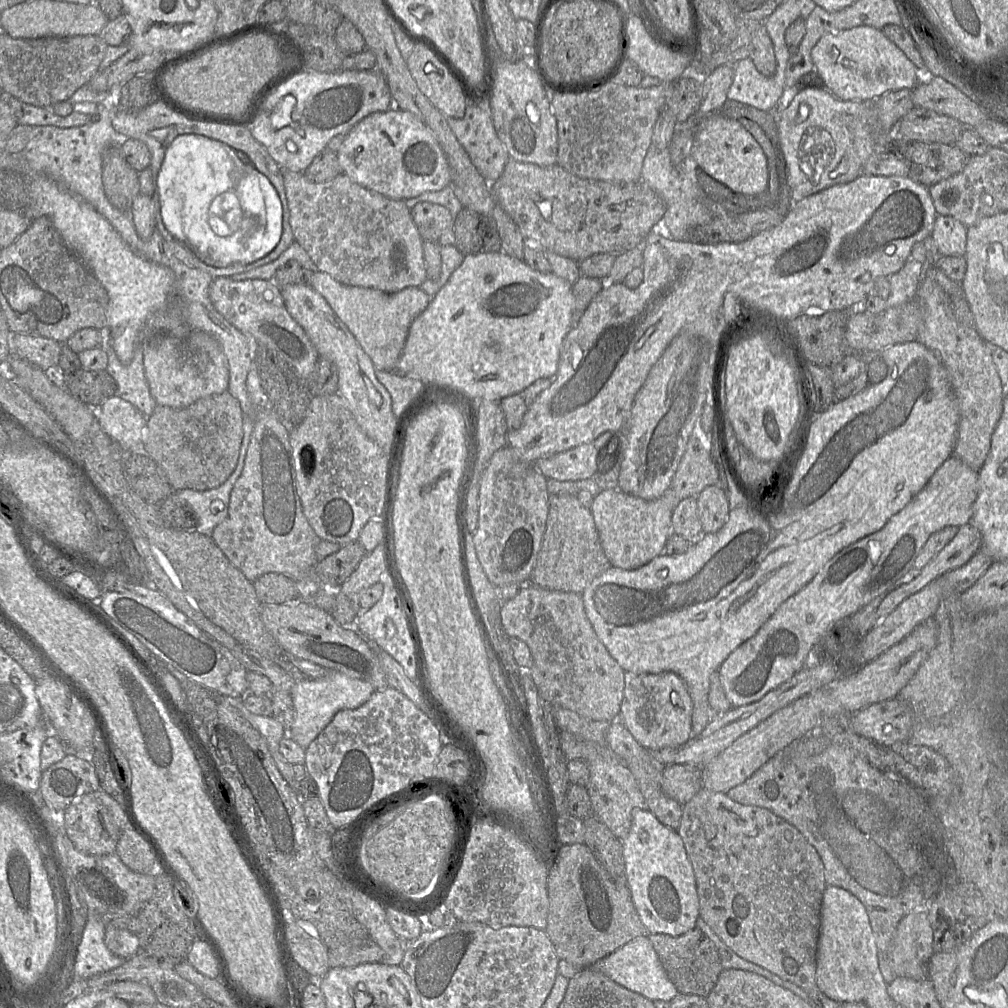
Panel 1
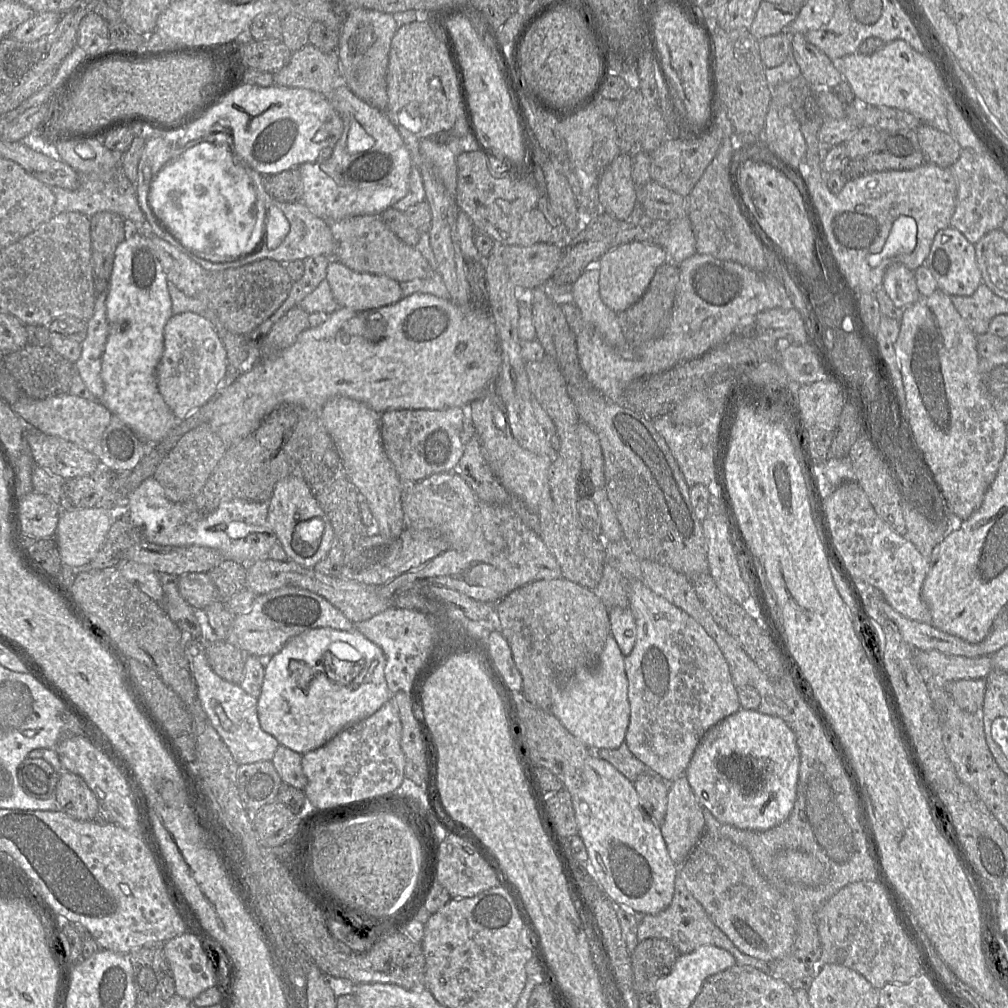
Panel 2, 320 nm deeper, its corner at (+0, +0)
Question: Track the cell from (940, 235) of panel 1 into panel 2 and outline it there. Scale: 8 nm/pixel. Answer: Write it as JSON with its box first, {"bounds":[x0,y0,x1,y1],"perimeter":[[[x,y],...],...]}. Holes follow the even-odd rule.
{"bounds":[924,226,982,296],"perimeter":[[[951,226],[936,233],[924,265],[937,281],[938,289],[949,296],[971,296],[982,283],[981,271],[976,262],[975,245]]]}

